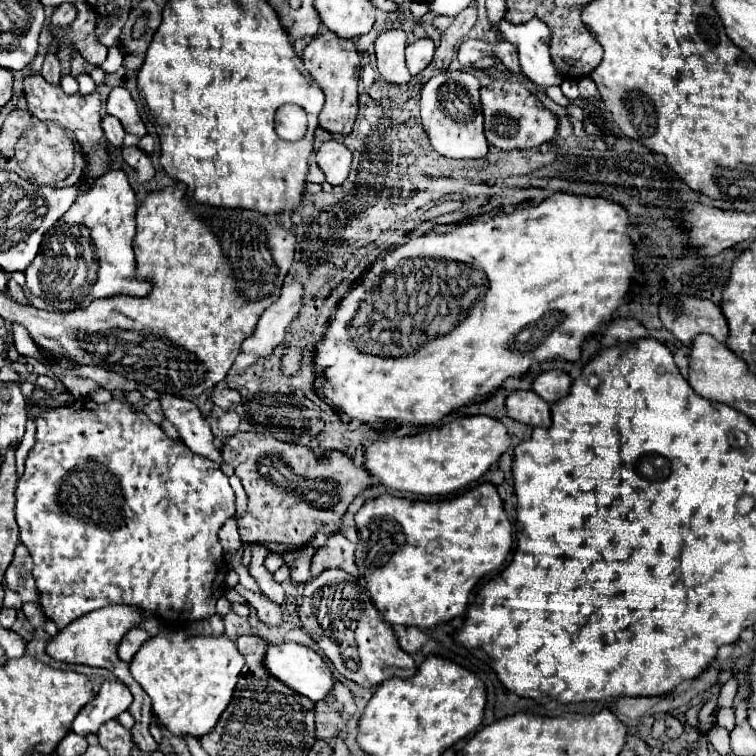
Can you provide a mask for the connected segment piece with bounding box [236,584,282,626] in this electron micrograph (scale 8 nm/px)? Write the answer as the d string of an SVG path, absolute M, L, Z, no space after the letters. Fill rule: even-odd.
M236 586L236 592L240 596L244 596L248 600L248 604L258 612L258 618L268 624L268 626L278 626L282 622L282 610L276 602L272 602L270 598L266 598L264 594L258 594L258 592L252 592L252 590L246 590L244 586Z

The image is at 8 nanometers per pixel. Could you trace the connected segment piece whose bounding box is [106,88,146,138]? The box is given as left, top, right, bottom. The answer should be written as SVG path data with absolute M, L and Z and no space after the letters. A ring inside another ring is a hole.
M114 88L110 92L108 102L106 102L106 112L110 116L118 118L128 134L134 134L138 138L146 134L146 126L138 116L136 102L132 100L132 96L130 96L130 92L126 88Z

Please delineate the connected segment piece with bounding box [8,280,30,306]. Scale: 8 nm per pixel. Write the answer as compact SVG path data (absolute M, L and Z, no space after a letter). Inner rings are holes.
M8 282L8 296L12 298L12 300L16 300L18 304L24 304L24 306L30 306L30 302L28 302L28 298L26 298L26 294L24 294L24 288L22 286L18 286L16 282Z

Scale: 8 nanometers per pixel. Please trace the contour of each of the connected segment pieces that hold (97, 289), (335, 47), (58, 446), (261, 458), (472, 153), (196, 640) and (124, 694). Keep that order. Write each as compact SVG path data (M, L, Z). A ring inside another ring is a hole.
M108 170L92 188L76 198L76 204L44 236L40 256L24 270L26 290L42 298L52 310L72 312L86 308L96 298L118 294L144 298L152 292L150 278L138 278L134 258L136 196L122 170Z
M334 32L318 34L302 54L304 68L310 76L320 84L326 104L318 116L320 128L330 134L348 136L352 132L356 114L358 114L358 70L360 70L360 54L352 40L340 40Z
M110 400L104 404L92 404L94 408L76 408L66 406L66 408L56 408L56 410L42 410L36 416L36 444L28 452L26 458L26 470L24 476L18 482L16 488L16 522L20 526L20 540L22 544L30 550L32 560L34 560L34 580L36 588L40 592L40 606L60 630L66 628L70 622L76 618L104 608L112 604L130 604L130 606L142 606L148 612L160 614L166 622L178 620L178 622L196 622L204 620L216 614L216 602L224 592L216 592L224 584L226 576L226 564L224 564L224 550L218 540L218 530L222 524L234 514L234 504L236 496L232 486L228 484L228 478L216 468L216 464L204 456L198 456L186 448L182 440L172 440L168 438L162 428L154 422L148 420L144 412L134 412L130 404Z
M234 434L224 442L222 456L234 468L248 496L246 512L238 520L242 542L262 544L274 550L276 546L298 550L316 532L338 532L346 508L360 492L372 486L372 476L366 468L356 466L342 452L330 452L326 458L318 458L306 446L284 444L262 434Z
M442 72L432 76L422 86L420 110L422 126L430 138L432 148L446 158L484 158L488 142L484 136L484 116L480 106L482 82L470 72Z
M162 630L158 636L150 638L144 644L144 648L136 652L130 664L130 672L134 680L144 688L144 692L150 696L152 712L164 728L168 728L174 736L180 736L180 738L184 736L202 738L208 732L212 732L220 714L230 704L242 666L244 666L242 654L238 652L236 644L226 636L208 638L208 636L188 636L182 630Z
M106 680L98 694L78 712L72 724L72 732L86 736L96 734L100 724L110 718L118 718L132 704L130 690L120 680Z

